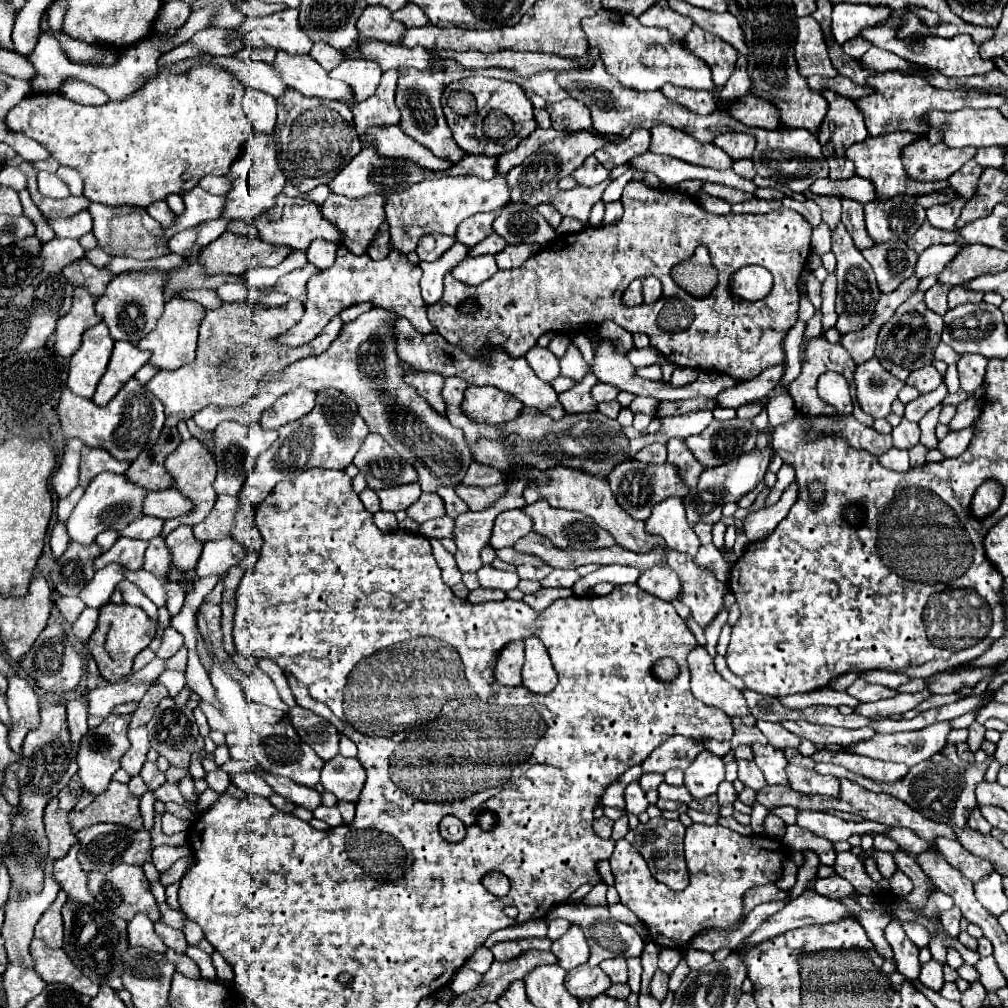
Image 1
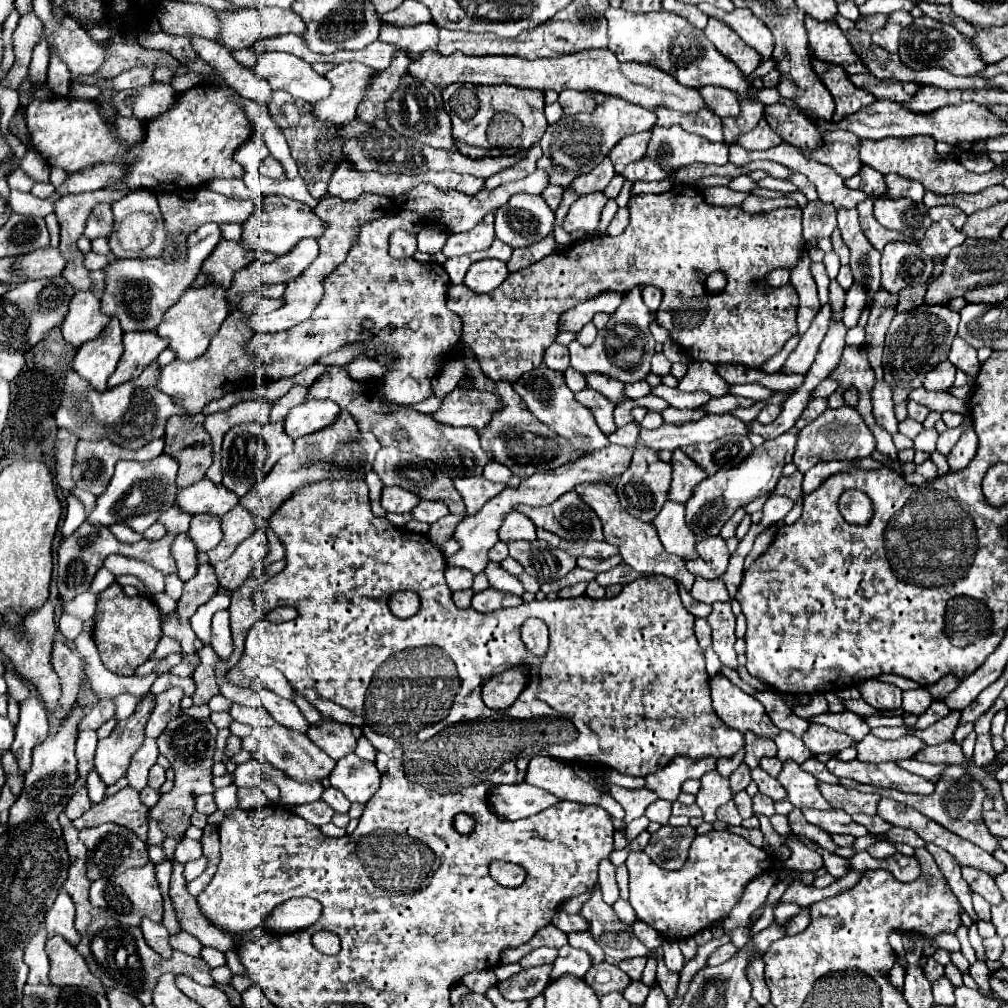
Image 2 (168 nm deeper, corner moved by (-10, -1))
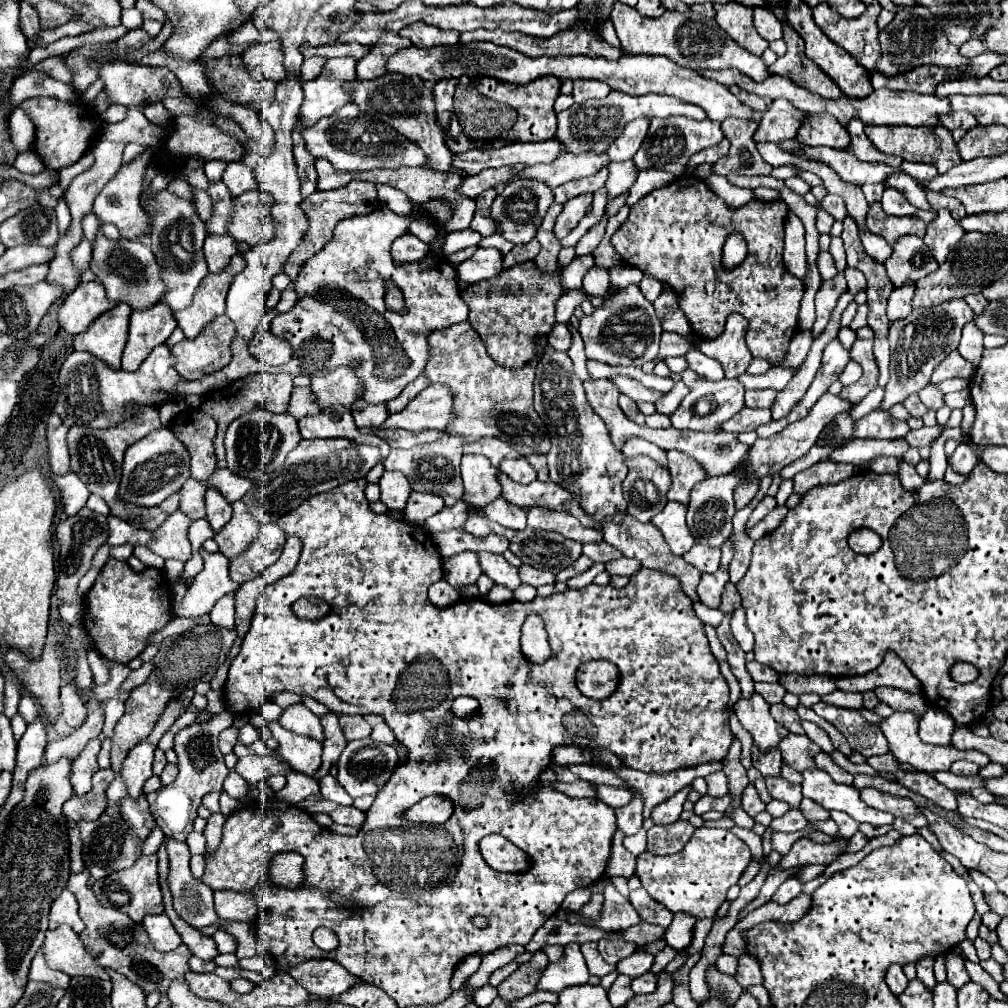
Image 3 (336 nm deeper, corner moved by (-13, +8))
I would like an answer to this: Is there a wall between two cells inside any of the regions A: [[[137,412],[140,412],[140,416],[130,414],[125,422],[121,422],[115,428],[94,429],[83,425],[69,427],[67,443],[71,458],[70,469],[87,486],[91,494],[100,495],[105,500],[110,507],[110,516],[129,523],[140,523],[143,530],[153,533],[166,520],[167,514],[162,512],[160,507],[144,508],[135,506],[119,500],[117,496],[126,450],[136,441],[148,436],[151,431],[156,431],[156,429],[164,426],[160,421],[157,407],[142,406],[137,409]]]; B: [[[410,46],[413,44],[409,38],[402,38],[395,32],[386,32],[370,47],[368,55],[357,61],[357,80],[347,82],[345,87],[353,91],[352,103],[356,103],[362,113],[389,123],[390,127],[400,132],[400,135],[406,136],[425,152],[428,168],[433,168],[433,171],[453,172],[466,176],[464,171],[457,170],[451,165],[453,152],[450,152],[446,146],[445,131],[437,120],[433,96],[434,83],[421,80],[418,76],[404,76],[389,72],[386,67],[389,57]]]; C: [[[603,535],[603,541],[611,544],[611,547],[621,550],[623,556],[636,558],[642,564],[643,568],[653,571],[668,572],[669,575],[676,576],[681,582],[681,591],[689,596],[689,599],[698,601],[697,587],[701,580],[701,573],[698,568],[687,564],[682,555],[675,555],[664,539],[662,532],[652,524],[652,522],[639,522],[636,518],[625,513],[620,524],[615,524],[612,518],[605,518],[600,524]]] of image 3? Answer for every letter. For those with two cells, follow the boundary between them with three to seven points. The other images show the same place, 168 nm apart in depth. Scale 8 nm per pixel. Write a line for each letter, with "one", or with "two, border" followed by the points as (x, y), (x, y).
A: one
B: two, border (389, 73), (371, 80), (357, 79)
C: one

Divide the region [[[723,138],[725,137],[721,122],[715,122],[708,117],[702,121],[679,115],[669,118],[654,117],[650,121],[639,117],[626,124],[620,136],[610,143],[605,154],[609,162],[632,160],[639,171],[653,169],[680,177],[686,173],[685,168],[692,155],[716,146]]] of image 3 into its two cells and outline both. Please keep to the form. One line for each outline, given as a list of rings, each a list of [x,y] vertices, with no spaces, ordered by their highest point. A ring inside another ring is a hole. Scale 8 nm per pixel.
[[[669,116],[669,118],[654,117],[649,121],[649,130],[640,146],[632,157],[633,164],[639,171],[646,169],[668,172],[673,177],[686,173],[685,168],[691,156],[719,144],[725,138],[721,122],[712,119],[698,121],[686,116]]]
[[[643,117],[628,122],[620,136],[610,143],[608,151],[605,152],[609,162],[632,160],[635,152],[640,149],[648,130],[649,121]]]

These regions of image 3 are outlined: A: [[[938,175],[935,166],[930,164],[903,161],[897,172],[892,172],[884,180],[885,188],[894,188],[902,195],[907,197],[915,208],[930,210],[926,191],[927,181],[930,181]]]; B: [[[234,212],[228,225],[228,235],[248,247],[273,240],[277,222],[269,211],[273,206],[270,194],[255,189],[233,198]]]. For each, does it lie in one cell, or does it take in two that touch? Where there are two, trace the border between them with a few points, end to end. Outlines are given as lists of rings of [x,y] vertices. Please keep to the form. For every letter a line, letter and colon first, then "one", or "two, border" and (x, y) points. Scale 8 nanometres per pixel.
A: two, border (899, 170), (907, 173), (925, 191)
B: one

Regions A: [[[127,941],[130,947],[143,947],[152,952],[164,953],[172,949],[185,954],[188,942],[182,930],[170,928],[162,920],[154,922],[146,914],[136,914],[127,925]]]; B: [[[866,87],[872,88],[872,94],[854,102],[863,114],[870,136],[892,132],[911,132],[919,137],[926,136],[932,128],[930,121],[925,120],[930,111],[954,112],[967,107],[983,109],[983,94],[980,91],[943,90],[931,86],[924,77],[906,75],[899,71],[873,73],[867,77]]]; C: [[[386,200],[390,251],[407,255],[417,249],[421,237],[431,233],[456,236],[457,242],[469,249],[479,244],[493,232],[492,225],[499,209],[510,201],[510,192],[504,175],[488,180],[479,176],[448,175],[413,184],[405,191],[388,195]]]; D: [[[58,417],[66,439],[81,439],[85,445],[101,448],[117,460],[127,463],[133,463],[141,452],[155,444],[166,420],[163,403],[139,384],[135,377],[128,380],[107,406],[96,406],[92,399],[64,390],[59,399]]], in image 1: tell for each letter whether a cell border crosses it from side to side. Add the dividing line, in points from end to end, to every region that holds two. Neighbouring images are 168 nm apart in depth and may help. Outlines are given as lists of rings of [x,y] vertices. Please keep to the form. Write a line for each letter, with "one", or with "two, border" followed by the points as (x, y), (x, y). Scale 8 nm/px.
A: two, border (154, 923), (154, 931), (168, 948)
B: one
C: two, border (498, 210), (482, 211), (470, 215), (456, 228), (456, 235)
D: one

